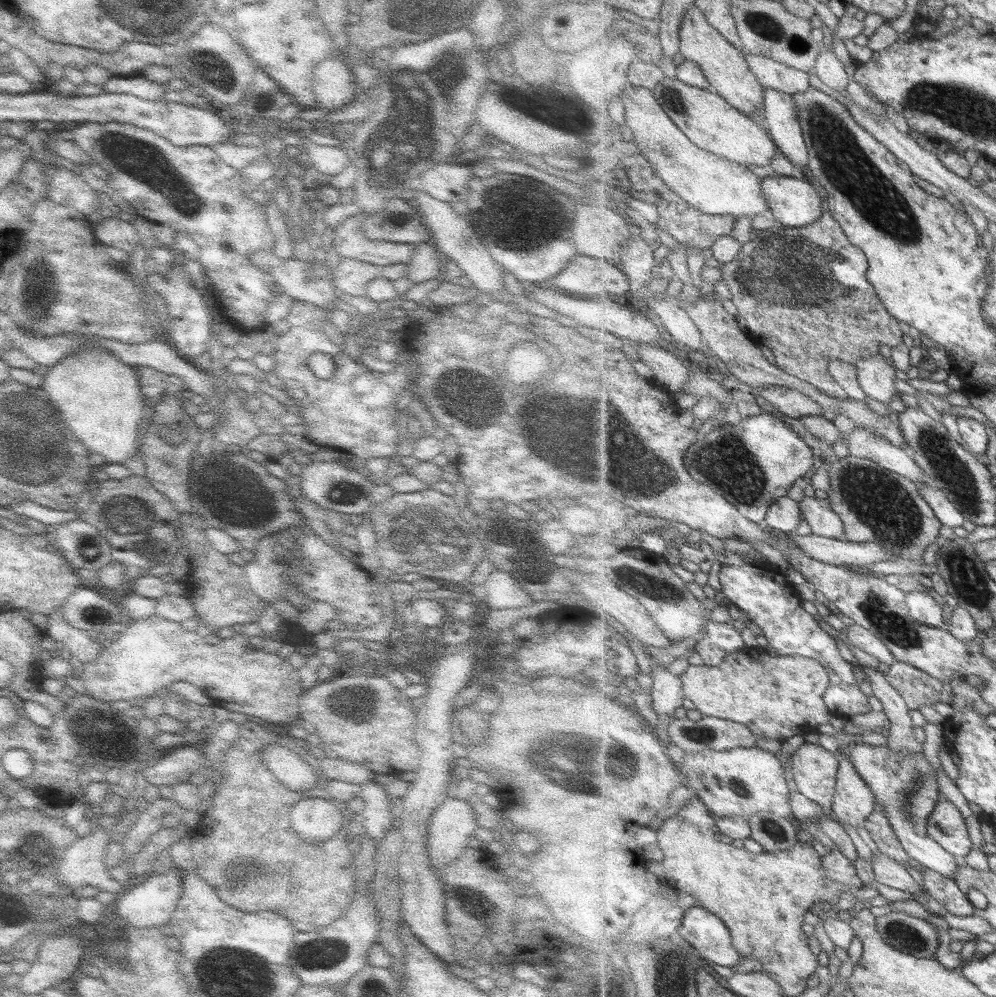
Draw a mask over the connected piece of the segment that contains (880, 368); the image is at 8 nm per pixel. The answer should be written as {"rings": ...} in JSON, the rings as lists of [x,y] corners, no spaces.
{"rings":[[[882,355],[858,361],[859,381],[869,399],[878,400],[882,404],[896,406],[896,380],[898,369],[890,364]]]}

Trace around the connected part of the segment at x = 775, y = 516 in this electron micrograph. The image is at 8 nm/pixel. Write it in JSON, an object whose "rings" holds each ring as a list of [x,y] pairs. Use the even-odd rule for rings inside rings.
{"rings":[[[785,496],[771,506],[767,518],[768,527],[777,533],[796,533],[804,522],[802,511],[800,501]]]}

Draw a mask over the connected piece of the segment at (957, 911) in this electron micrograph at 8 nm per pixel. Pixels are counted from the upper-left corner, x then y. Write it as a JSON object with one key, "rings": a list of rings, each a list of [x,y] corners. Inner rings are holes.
{"rings":[[[923,869],[922,885],[931,899],[942,904],[948,912],[956,916],[970,916],[979,912],[974,904],[968,900],[968,894],[965,893],[956,879],[944,876],[940,872],[932,869]]]}

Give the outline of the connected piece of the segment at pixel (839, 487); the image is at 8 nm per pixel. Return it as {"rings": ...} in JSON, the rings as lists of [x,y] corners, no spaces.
{"rings":[[[852,454],[832,462],[827,470],[831,489],[826,496],[830,498],[833,509],[838,511],[845,522],[848,541],[878,542],[892,553],[894,560],[904,559],[924,564],[923,556],[928,546],[932,546],[934,542],[941,542],[940,532],[943,529],[943,522],[940,522],[931,503],[923,497],[922,488],[918,483],[911,478],[888,470],[887,467],[880,466],[872,459]]]}

